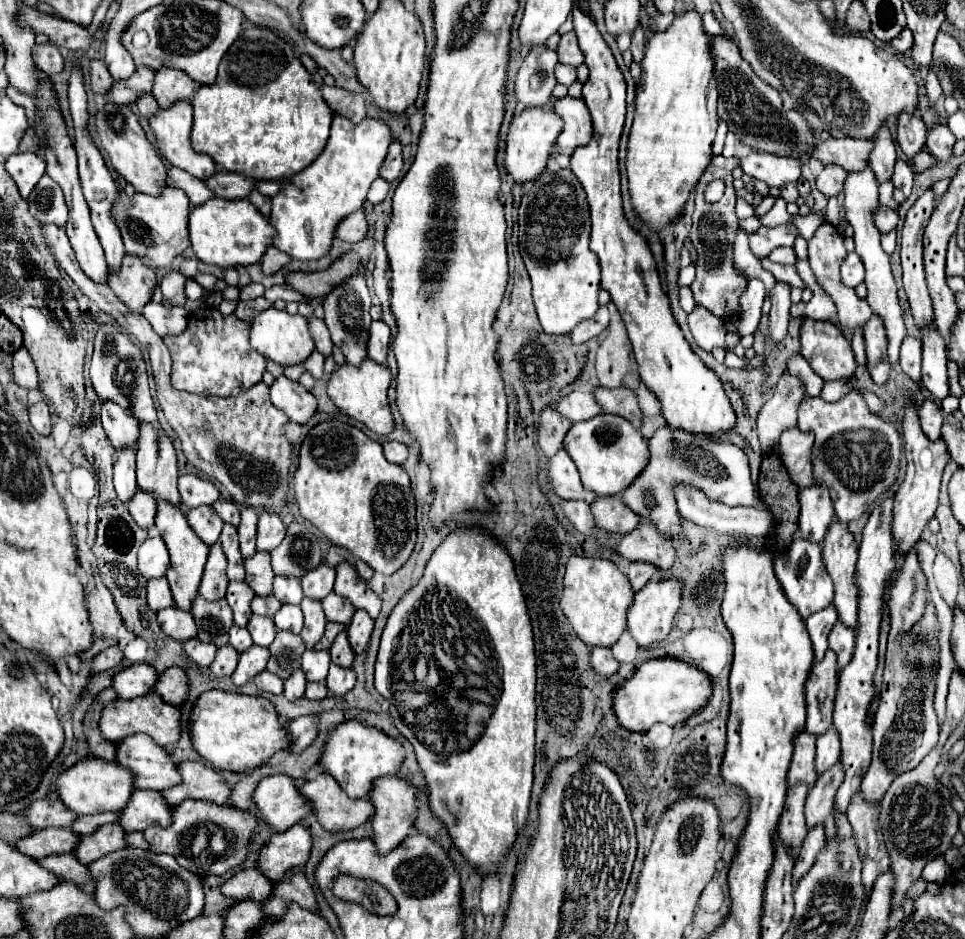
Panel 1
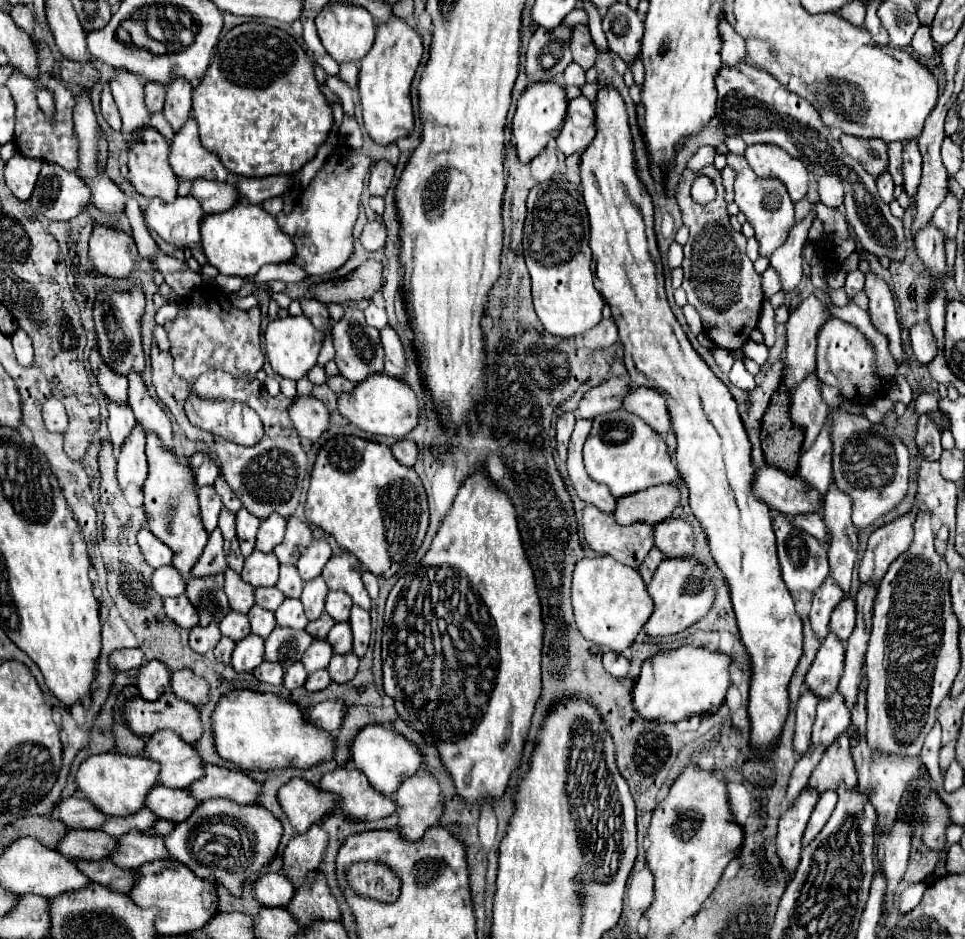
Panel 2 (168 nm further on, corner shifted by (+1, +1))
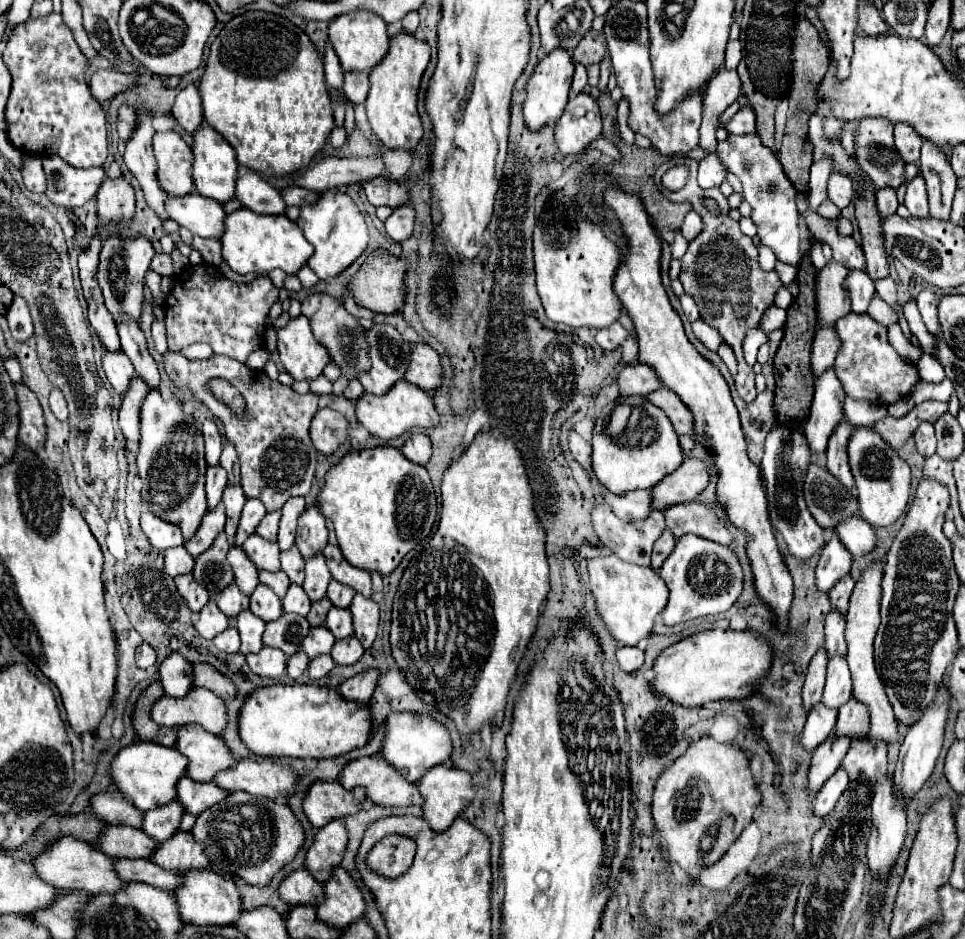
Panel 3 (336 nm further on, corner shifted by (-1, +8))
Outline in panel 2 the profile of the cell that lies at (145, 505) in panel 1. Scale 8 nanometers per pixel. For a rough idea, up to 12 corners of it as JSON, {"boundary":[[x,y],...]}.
{"boundary":[[139,425],[117,457],[117,481],[143,489],[145,433]]}

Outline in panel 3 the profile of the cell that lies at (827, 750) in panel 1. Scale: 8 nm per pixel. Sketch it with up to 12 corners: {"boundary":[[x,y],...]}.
{"boundary":[[831,658],[823,702],[841,708],[851,698],[845,658]]}

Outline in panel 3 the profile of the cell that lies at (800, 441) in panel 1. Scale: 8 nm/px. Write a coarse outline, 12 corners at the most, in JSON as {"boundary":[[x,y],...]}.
{"boundary":[[835,324],[819,326],[811,368],[819,378],[835,362]]}

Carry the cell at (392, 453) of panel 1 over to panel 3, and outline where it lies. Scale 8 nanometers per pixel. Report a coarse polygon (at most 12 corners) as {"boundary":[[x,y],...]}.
{"boundary":[[413,434],[401,448],[403,456],[425,466],[431,458],[431,440]]}

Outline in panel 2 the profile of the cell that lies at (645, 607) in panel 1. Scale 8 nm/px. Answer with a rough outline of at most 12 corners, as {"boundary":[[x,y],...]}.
{"boundary":[[663,559],[647,585],[649,637],[675,635],[713,605],[709,571]]}

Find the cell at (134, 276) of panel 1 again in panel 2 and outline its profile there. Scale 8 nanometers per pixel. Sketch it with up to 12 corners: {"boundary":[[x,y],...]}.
{"boundary":[[95,225],[89,259],[101,275],[127,279],[137,263],[131,235]]}

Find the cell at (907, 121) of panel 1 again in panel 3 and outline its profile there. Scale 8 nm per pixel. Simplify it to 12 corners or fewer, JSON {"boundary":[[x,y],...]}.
{"boundary":[[921,176],[907,182],[905,206],[915,218],[927,218],[927,190]]}

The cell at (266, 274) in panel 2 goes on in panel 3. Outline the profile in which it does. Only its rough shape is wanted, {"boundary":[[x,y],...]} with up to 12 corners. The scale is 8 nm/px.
{"boundary":[[309,266],[297,272],[297,278],[301,280],[305,288],[311,288],[319,282]]}

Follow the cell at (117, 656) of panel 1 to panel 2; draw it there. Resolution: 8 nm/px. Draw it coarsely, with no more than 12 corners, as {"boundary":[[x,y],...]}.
{"boundary":[[117,649],[109,665],[119,671],[143,665],[141,649]]}

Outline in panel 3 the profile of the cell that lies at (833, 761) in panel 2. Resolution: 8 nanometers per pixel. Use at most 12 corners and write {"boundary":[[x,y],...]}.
{"boundary":[[863,702],[839,708],[837,736],[857,738],[867,732],[867,708]]}

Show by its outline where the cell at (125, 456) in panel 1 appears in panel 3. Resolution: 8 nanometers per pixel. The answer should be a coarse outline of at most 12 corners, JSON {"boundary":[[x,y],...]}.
{"boundary":[[103,350],[105,370],[115,392],[123,396],[135,376],[123,350]]}

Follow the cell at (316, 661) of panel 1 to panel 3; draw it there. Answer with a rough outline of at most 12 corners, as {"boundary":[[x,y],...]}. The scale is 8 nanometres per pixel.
{"boundary":[[325,626],[309,630],[301,650],[309,658],[329,654],[335,636]]}

